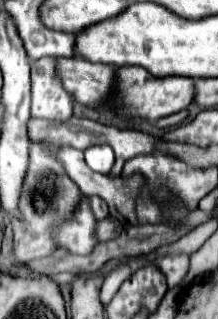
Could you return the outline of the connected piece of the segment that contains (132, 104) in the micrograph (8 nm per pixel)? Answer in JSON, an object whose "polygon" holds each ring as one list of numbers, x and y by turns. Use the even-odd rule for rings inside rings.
{"polygon":[[123,66,117,68,117,72,119,72,119,104,123,104,123,118,159,120,187,108,193,102,195,88,191,78,183,78,183,76,155,78,145,68,139,66]]}

